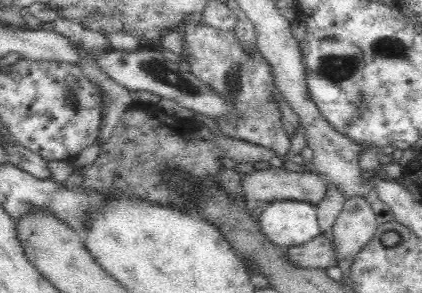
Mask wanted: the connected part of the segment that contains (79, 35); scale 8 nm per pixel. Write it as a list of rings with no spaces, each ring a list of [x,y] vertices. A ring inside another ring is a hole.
[[[57,16],[47,21],[47,23],[42,22],[41,28],[56,31],[72,39],[74,43],[80,45],[80,47],[86,49],[86,51],[99,51],[99,49],[100,51],[105,51],[105,49],[111,51],[111,49],[113,49],[111,42],[109,42],[101,32],[95,29],[85,29],[85,26],[80,23],[75,23],[63,17]]]

